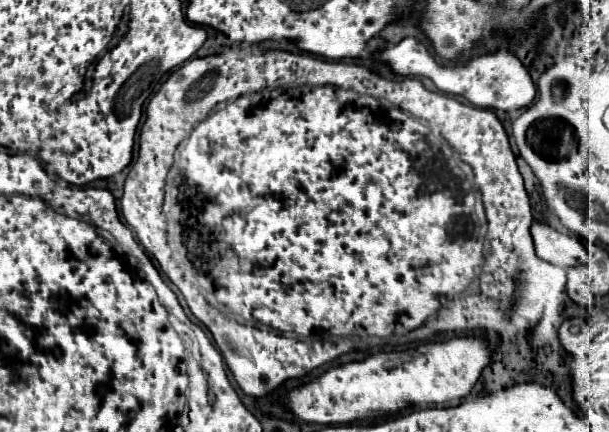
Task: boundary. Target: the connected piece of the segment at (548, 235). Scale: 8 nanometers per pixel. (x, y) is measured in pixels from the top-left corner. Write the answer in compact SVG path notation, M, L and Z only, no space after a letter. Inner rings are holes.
M535 220L531 224L531 236L535 240L537 256L555 266L579 266L589 262L585 246L575 236L563 234L545 222Z

